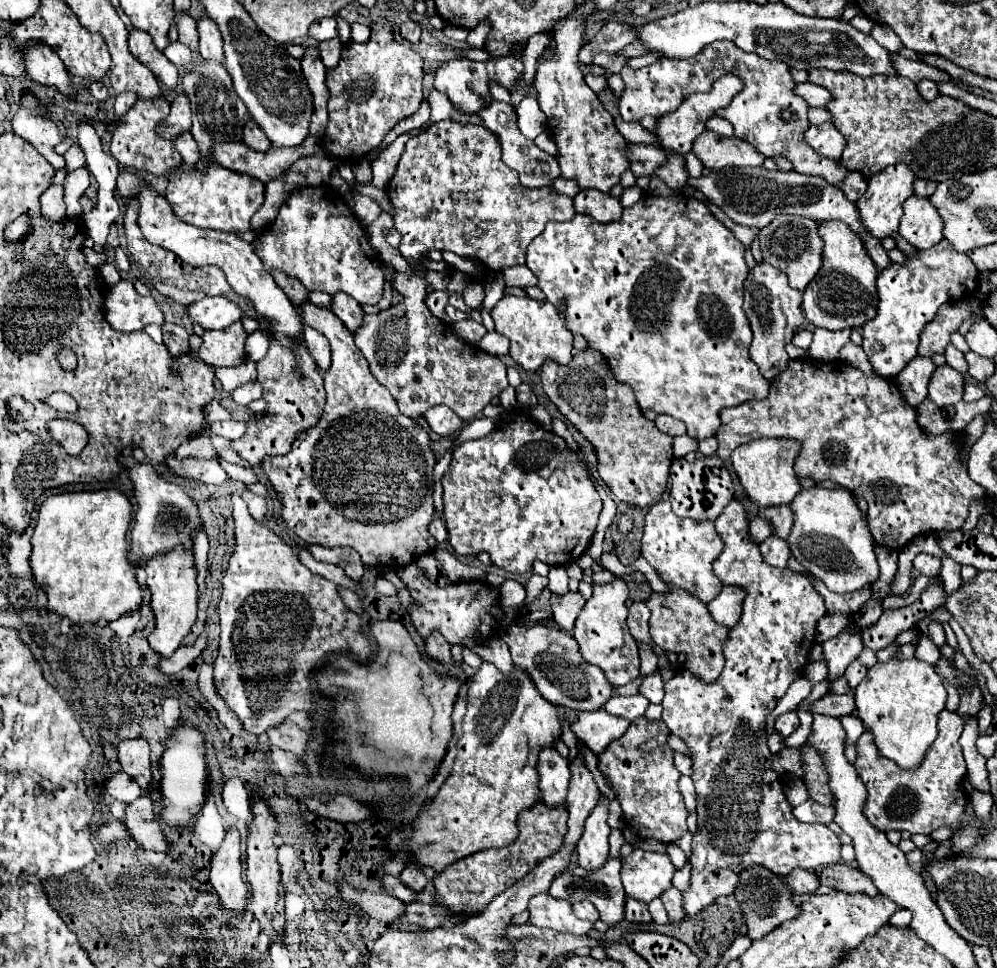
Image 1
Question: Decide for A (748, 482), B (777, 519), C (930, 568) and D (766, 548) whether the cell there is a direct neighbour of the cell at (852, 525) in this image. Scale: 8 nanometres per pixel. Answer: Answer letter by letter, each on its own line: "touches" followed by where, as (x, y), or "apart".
A: touches (795, 495)
B: touches (793, 519)
C: apart
D: touches (788, 546)

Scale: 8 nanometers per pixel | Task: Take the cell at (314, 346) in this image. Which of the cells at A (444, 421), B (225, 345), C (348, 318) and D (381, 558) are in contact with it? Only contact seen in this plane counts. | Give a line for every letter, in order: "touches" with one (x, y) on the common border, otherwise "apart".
A: apart
B: apart
C: apart
D: touches (327, 339)

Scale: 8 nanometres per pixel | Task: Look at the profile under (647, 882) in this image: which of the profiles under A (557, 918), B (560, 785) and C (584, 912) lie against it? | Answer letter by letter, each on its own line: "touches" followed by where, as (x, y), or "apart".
A: apart
B: apart
C: apart

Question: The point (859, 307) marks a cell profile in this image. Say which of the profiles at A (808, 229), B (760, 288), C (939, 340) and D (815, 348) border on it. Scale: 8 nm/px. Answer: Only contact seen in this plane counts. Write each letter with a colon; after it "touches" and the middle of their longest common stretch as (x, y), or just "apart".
A: touches (822, 257)
B: touches (800, 306)
C: apart
D: touches (832, 328)

